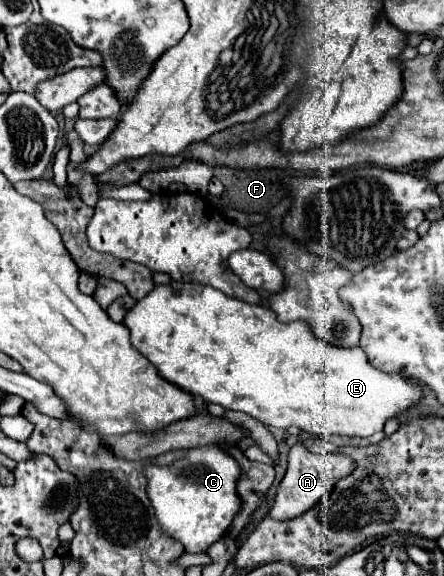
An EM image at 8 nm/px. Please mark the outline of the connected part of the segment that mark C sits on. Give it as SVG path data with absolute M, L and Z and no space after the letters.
M217 445L195 447L171 467L143 467L143 471L149 479L147 493L155 507L157 521L163 531L179 539L189 553L205 553L207 547L225 533L241 507L235 489L241 471L239 463Z

